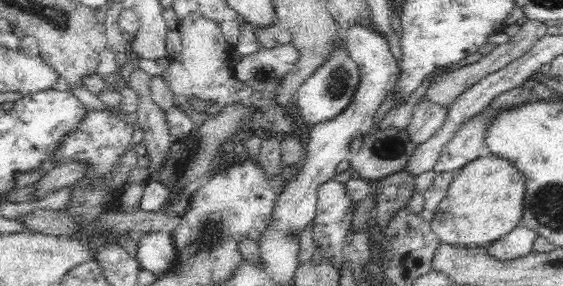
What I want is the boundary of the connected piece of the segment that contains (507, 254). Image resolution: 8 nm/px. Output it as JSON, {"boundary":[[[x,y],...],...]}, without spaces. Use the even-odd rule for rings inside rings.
{"boundary":[[[518,225],[507,235],[489,243],[485,247],[487,254],[503,261],[509,261],[526,256],[532,252],[533,241],[538,233],[523,225]]]}

